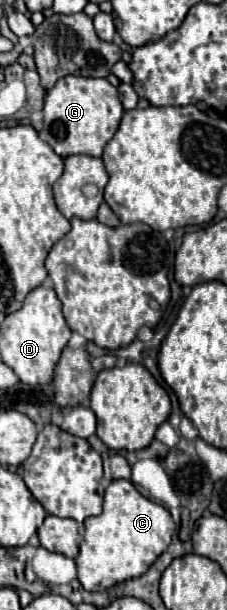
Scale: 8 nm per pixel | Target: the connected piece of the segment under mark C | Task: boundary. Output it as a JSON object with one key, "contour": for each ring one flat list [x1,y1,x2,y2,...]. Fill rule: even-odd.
{"contour":[[112,481,106,487,104,511,84,521,84,539,76,557,78,581,86,591,106,591,108,587,136,579,168,549,174,535,174,521,168,509,146,499,130,481]]}

